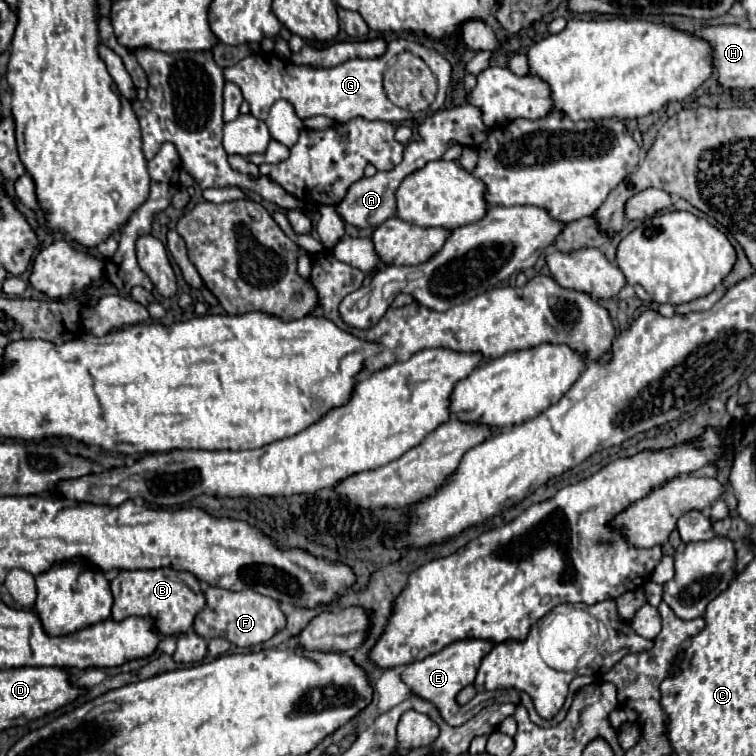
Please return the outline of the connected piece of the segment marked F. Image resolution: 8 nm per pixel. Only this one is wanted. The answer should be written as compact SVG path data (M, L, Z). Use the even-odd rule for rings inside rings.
M206 588L204 598L206 598L206 606L202 612L196 614L192 624L196 634L200 632L204 640L212 640L214 636L220 636L232 642L234 646L246 648L246 646L256 646L260 642L270 640L278 630L286 626L286 616L282 614L278 602L258 592L252 592L252 590L232 592L224 588Z

